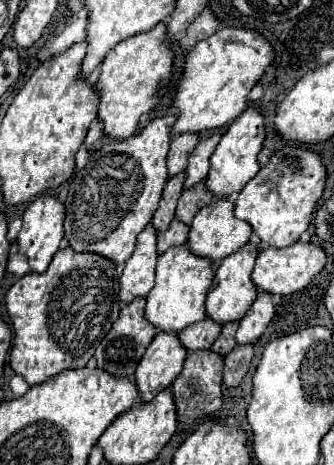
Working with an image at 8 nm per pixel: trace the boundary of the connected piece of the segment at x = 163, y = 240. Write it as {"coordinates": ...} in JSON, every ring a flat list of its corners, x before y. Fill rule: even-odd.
{"coordinates":[[173,219,171,225,169,225,169,231,159,233,159,237,157,237,157,253,161,255,169,247,185,245,187,243,187,235,189,235,189,227,187,225,181,225,181,221]]}

